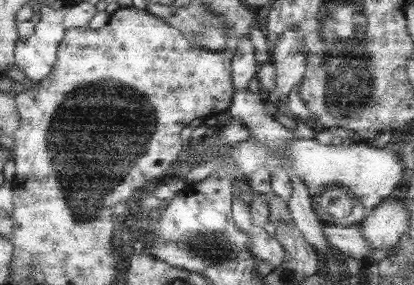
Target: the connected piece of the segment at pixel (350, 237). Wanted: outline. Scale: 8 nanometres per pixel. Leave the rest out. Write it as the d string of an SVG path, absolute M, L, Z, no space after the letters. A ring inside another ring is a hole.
M323 223L322 232L337 253L347 253L347 255L361 260L366 256L368 257L373 251L363 237L359 225L347 227L336 226L334 223Z

